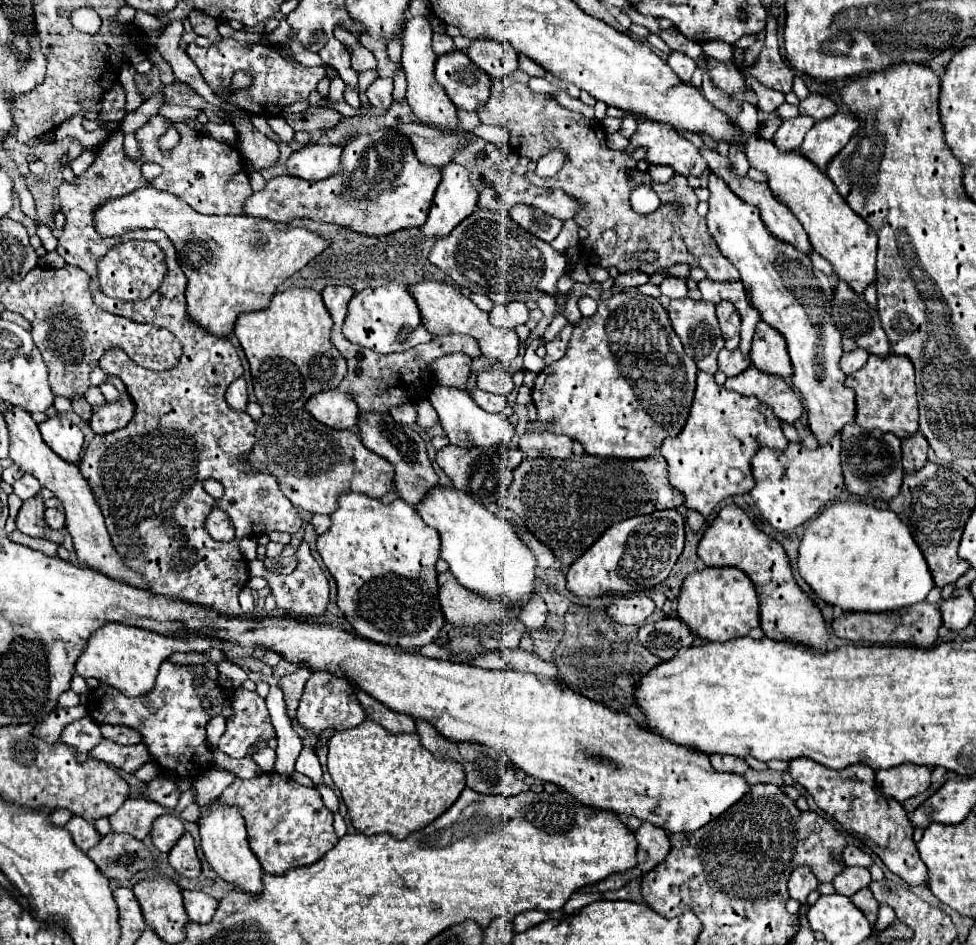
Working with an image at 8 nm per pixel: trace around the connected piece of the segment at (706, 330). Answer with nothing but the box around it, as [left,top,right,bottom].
[669,296,725,372]

